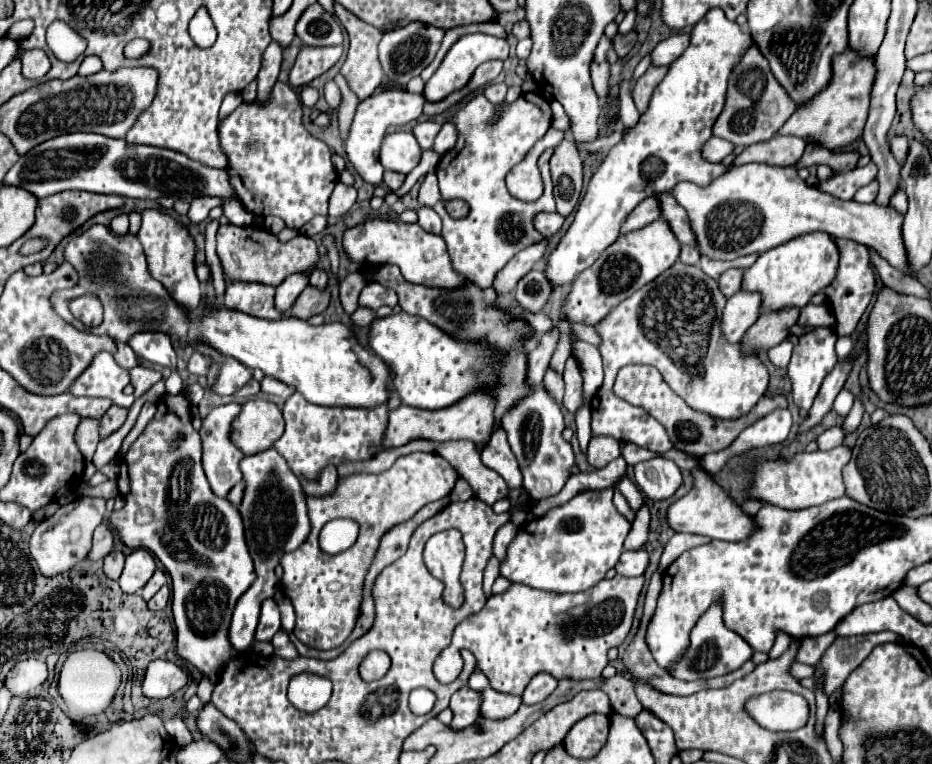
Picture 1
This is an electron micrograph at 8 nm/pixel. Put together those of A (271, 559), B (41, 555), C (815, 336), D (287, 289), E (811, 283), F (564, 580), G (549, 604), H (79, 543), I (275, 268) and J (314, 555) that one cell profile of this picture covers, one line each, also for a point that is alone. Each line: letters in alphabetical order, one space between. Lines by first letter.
A
B H
C
D
E
F
G
I
J

